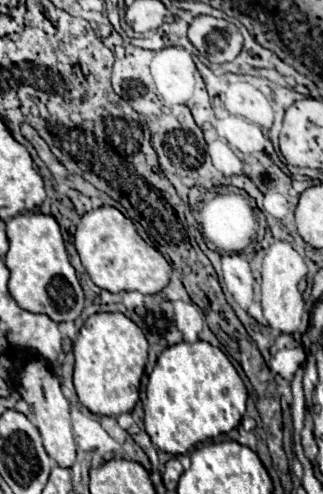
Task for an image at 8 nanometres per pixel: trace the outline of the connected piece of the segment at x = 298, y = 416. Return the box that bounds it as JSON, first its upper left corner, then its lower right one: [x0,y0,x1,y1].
[290,370,304,432]

